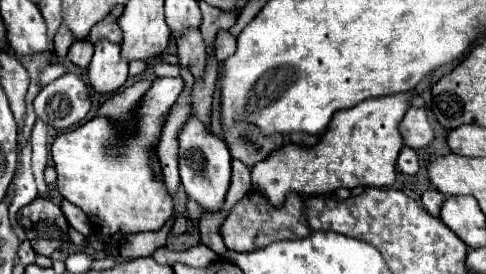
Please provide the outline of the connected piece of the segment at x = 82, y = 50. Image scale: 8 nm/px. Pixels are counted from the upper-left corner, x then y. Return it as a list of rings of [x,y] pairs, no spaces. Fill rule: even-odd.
[[[75,40],[69,48],[69,60],[75,64],[75,66],[81,66],[81,68],[87,68],[89,62],[91,62],[91,42],[87,40]]]

